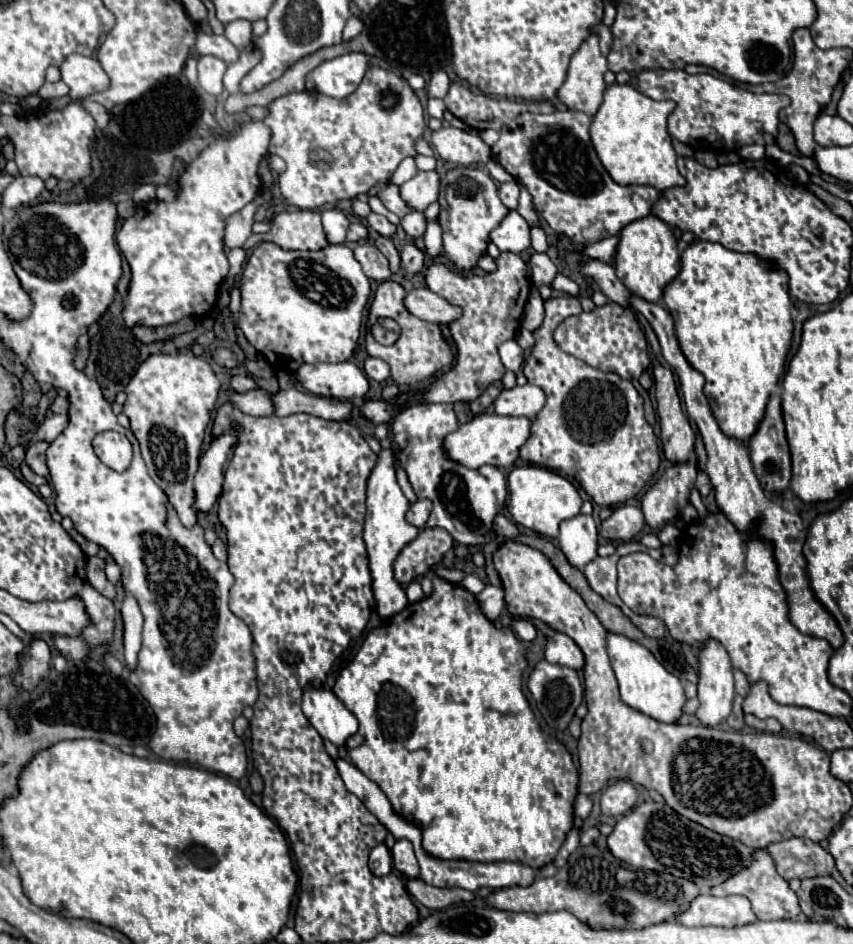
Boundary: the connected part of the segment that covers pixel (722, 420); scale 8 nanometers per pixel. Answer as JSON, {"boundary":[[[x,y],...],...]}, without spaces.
{"boundary":[[[693,241],[683,251],[681,271],[665,287],[663,301],[675,319],[683,355],[705,375],[703,391],[713,403],[719,427],[747,443],[785,369],[793,335],[789,275],[759,255]]]}

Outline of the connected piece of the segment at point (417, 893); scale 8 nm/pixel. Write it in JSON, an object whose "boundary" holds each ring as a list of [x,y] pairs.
{"boundary":[[[407,879],[407,891],[425,907],[429,909],[441,909],[447,907],[449,903],[457,903],[457,901],[471,901],[473,893],[453,887],[453,889],[441,889],[441,887],[433,887],[427,885],[421,879]]]}

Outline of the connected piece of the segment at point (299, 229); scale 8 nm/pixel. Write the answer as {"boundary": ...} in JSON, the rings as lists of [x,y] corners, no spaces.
{"boundary":[[[293,211],[277,215],[271,223],[271,231],[263,235],[263,239],[287,251],[319,251],[329,245],[323,233],[321,215],[317,211]]]}

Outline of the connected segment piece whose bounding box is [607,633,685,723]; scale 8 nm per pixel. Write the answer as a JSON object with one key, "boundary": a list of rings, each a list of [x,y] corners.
{"boundary":[[[607,633],[607,653],[609,653],[611,665],[613,665],[615,677],[619,681],[621,699],[629,707],[633,707],[657,721],[663,721],[663,723],[675,723],[683,715],[681,707],[685,703],[685,693],[683,693],[681,681],[675,675],[671,675],[653,657],[653,653],[649,649],[645,649],[643,645],[639,645],[637,641],[633,641],[625,635]]]}

